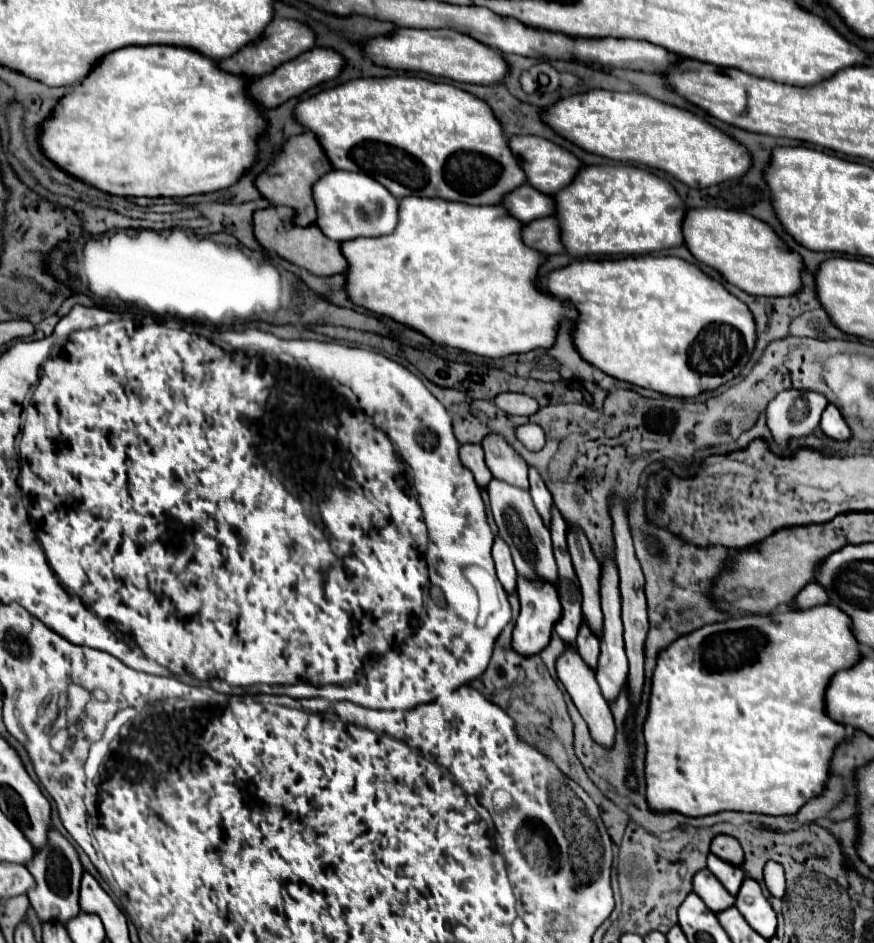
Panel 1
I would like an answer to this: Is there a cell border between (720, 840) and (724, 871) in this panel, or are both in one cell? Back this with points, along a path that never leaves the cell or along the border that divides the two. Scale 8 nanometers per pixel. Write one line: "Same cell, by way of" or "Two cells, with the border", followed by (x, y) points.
Two cells, with the border (710, 852), (713, 853), (713, 855), (719, 857), (719, 859), (723, 859), (723, 861), (729, 861), (729, 863), (732, 863), (733, 865), (742, 866)

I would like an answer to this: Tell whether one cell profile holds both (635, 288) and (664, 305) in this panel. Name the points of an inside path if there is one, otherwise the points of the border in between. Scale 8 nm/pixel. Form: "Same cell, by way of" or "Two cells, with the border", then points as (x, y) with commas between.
Same cell, by way of (666, 299)

